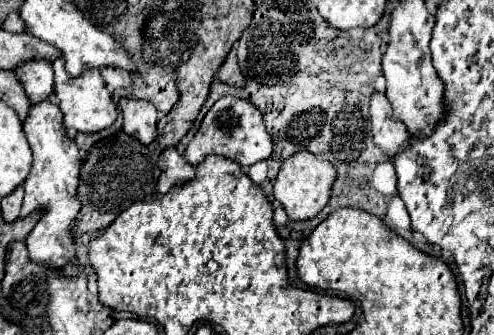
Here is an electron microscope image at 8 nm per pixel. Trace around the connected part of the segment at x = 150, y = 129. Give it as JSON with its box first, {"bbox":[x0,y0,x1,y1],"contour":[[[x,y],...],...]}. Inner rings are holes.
{"bbox":[119,98,157,144],"contour":[[[121,98],[119,108],[123,112],[123,130],[143,144],[149,144],[157,136],[157,108],[147,100]]]}

